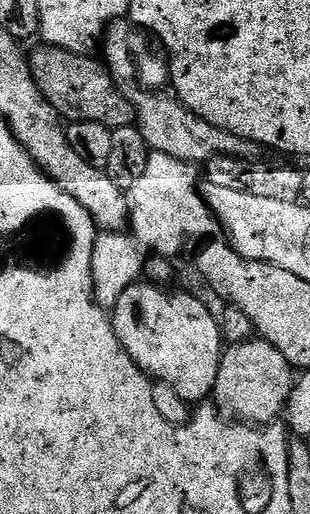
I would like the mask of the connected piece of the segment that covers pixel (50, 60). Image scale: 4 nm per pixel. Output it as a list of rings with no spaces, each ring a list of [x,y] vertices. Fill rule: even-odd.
[[[40,44],[40,49],[29,53],[31,74],[45,99],[57,111],[64,122],[96,121],[106,129],[120,129],[135,121],[135,109],[116,88],[106,73],[104,66],[94,56],[81,53],[70,53],[68,49],[58,49],[55,45]]]

